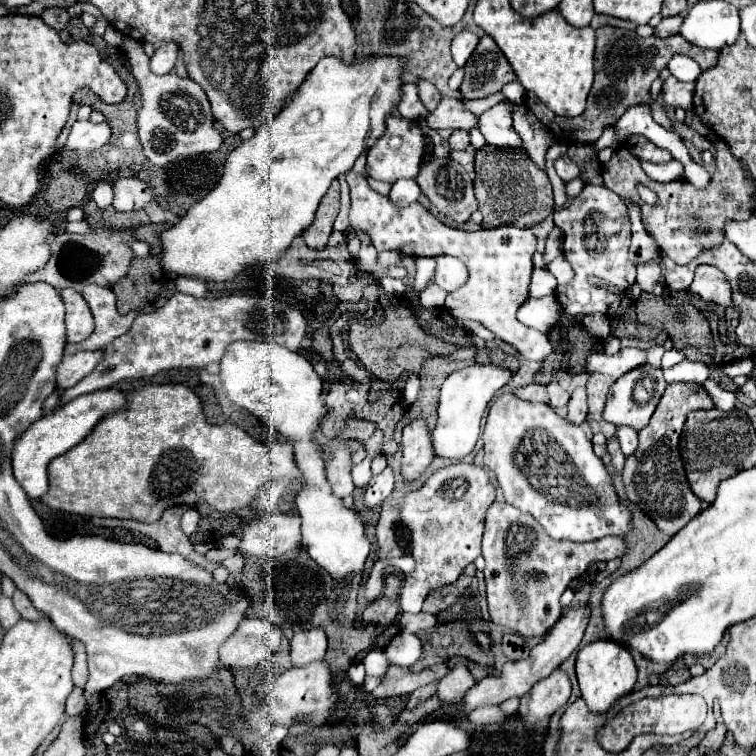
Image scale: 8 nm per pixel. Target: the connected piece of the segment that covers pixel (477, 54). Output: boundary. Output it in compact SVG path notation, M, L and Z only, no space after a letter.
M483 35L477 49L465 63L465 77L461 83L463 99L479 99L497 93L505 83L515 81L515 73L497 43Z

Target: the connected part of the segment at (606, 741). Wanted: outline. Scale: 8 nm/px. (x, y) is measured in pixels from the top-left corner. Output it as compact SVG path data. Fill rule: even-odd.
M663 695L663 697L647 697L641 699L635 705L625 707L613 721L609 721L607 725L601 727L601 735L599 735L599 743L607 749L607 751L623 751L633 737L641 735L641 733L657 733L657 735L665 735L669 733L667 729L673 729L675 733L685 733L685 731L697 731L703 721L705 721L705 711L707 705L703 701L703 697L699 695Z

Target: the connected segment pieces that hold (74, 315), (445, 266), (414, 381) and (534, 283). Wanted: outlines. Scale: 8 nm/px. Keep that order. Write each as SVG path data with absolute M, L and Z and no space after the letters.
M63 289L61 297L65 301L65 325L67 325L67 343L79 343L93 333L93 315L81 293L73 289Z
M435 257L435 283L445 291L455 291L467 279L467 267L455 257Z
M411 373L411 375L409 375L409 379L405 381L403 397L405 397L409 403L413 403L413 401L417 399L417 393L419 393L419 383L421 383L421 379L419 379L419 375L417 375L417 373Z
M535 269L531 277L531 297L545 297L555 295L557 281L547 269Z

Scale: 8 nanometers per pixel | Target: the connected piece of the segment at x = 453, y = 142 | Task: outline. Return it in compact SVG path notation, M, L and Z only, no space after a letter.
M459 129L459 131L455 131L449 137L449 147L451 149L465 149L467 145L469 145L469 137L467 137L467 131L465 129Z

